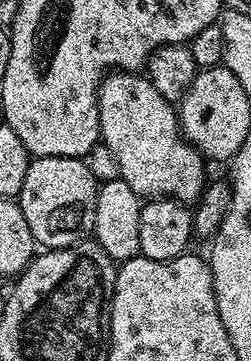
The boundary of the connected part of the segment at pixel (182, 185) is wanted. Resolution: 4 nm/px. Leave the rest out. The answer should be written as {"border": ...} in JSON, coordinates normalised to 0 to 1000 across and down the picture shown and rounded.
{"border":[[[470,194],[414,208],[394,230],[394,374],[406,399],[434,404],[466,438],[474,496],[494,499],[562,548],[677,548],[761,571],[809,540],[813,435],[729,385],[729,368],[713,363],[701,291],[641,271],[582,208]]]}

